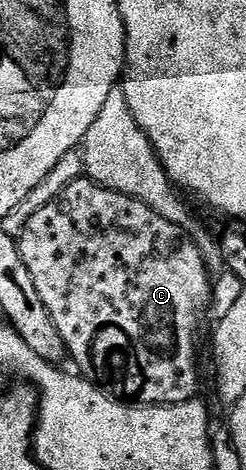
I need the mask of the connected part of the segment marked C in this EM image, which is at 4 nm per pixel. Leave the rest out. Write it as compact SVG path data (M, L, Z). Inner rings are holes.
M89 179L73 181L54 201L36 211L28 219L23 233L16 238L19 253L28 267L29 274L32 275L40 300L66 344L69 360L72 359L78 364L76 369L81 376L109 393L111 397L139 405L175 405L189 401L197 394L194 393L198 389L198 381L194 378L194 336L198 333L202 312L210 301L210 273L206 270L206 261L202 258L194 239L191 234L184 233L180 227L176 227L176 223L168 223L164 215L156 215L152 207L128 195L120 195L116 191L105 189L103 185L97 185Z

